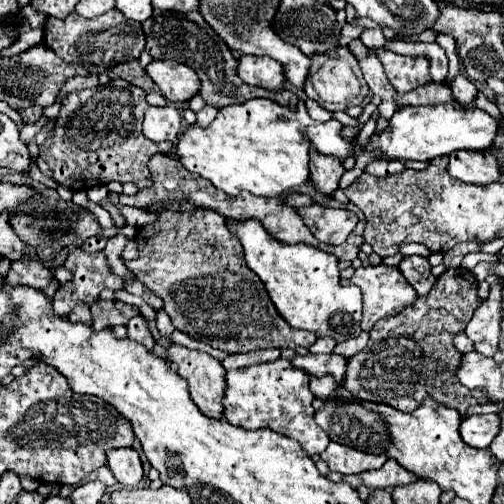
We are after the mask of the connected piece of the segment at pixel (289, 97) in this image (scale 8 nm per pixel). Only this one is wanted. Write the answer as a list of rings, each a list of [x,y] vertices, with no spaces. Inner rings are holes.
[[[154,9],[152,17],[142,23],[142,31],[146,37],[146,51],[154,59],[174,59],[178,63],[186,63],[188,67],[192,67],[196,71],[196,75],[202,81],[200,95],[206,99],[208,105],[222,109],[222,107],[244,103],[244,101],[250,101],[256,97],[276,101],[288,109],[296,109],[296,105],[298,105],[298,97],[288,89],[268,91],[262,87],[250,87],[250,85],[242,83],[242,79],[236,73],[236,59],[234,59],[232,51],[228,47],[224,47],[222,39],[218,35],[214,35],[212,27],[208,27],[208,23],[202,19],[202,15],[198,11],[168,13],[168,11]]]

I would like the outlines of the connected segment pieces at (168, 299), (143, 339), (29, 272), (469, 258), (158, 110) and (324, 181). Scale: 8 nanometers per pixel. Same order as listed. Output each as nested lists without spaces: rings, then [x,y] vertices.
[[[176,203],[166,211],[162,205],[150,209],[156,211],[160,219],[154,225],[142,227],[138,231],[136,243],[140,255],[132,261],[124,261],[124,265],[134,279],[164,299],[164,311],[178,331],[226,353],[248,353],[268,347],[298,347],[294,329],[284,319],[280,319],[274,303],[268,297],[268,291],[264,289],[264,283],[244,263],[244,249],[240,247],[240,239],[228,231],[222,215],[200,209],[192,211],[188,203]]]
[[[142,315],[132,317],[132,319],[128,321],[126,327],[128,327],[128,339],[146,345],[146,347],[152,351],[152,347],[154,347],[154,339],[152,339],[150,329],[148,329],[148,323],[146,323],[146,319],[144,319]]]
[[[20,259],[14,261],[8,275],[6,275],[6,287],[16,287],[16,285],[28,285],[34,289],[44,289],[50,283],[50,269],[44,267],[40,261],[30,261],[30,259]]]
[[[468,253],[468,255],[464,255],[462,265],[464,265],[466,269],[472,269],[472,267],[474,267],[476,263],[480,263],[480,261],[496,263],[496,261],[498,261],[498,257],[496,257],[496,255],[488,255],[488,253]]]
[[[150,105],[144,115],[144,135],[152,141],[174,141],[180,133],[182,115],[174,105]]]
[[[310,151],[310,175],[314,181],[314,187],[330,195],[332,191],[338,189],[338,181],[344,175],[344,167],[336,159],[328,159],[328,155],[320,155],[318,151]]]

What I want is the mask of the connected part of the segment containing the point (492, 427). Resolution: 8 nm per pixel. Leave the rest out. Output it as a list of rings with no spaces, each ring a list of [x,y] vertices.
[[[496,413],[472,415],[462,419],[460,423],[462,441],[476,449],[486,449],[498,431],[500,431],[500,417]]]

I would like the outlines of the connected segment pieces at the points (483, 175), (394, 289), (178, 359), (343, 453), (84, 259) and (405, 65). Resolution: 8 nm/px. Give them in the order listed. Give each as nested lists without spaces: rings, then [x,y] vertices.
[[[456,151],[450,155],[448,173],[464,183],[488,185],[498,181],[500,165],[490,151]]]
[[[390,265],[358,267],[348,283],[358,285],[362,289],[362,305],[364,305],[362,307],[362,329],[364,331],[370,331],[378,319],[398,315],[404,307],[408,307],[418,297],[416,291],[412,291],[408,281],[404,279],[404,275],[398,271],[398,267],[390,267]]]
[[[172,345],[168,349],[168,361],[178,365],[178,373],[188,381],[190,397],[198,409],[210,419],[224,421],[222,397],[226,391],[226,371],[220,361],[182,345]]]
[[[330,443],[320,457],[322,461],[326,461],[330,471],[338,471],[342,475],[350,475],[350,473],[358,475],[370,469],[378,469],[388,459],[386,453],[372,455],[372,453],[364,453],[364,451],[358,451],[340,443]]]
[[[76,247],[66,257],[66,269],[72,271],[74,279],[54,295],[54,309],[62,317],[80,303],[96,303],[102,289],[124,289],[124,279],[110,271],[104,251],[88,253]]]
[[[383,48],[376,50],[376,55],[384,67],[390,83],[398,93],[414,91],[432,81],[430,77],[430,63],[426,57],[408,57],[399,55]]]

